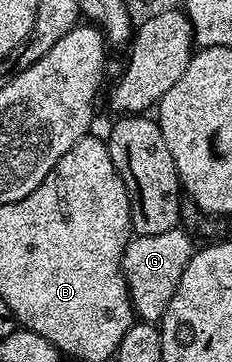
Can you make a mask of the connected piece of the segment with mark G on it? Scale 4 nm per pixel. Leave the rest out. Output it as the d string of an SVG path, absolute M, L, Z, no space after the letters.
M181 229L168 233L134 235L131 238L122 258L122 272L126 275L134 314L139 320L153 324L162 320L168 309L168 301L172 301L172 293L176 293L176 285L180 285L180 277L184 277L184 269L188 269L188 261L195 250L195 240Z

